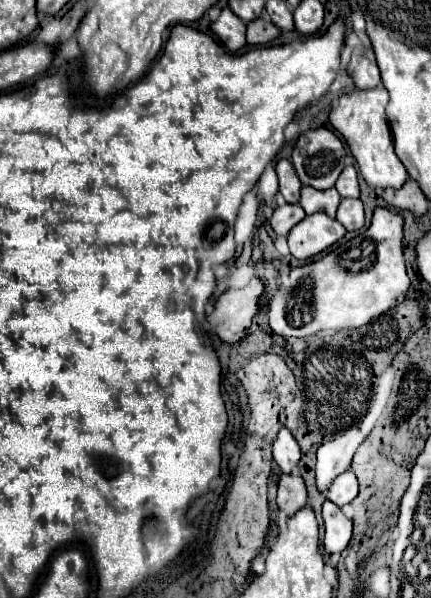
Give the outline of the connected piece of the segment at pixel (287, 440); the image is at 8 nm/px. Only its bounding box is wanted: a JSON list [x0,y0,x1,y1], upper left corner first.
[273,429,301,473]

